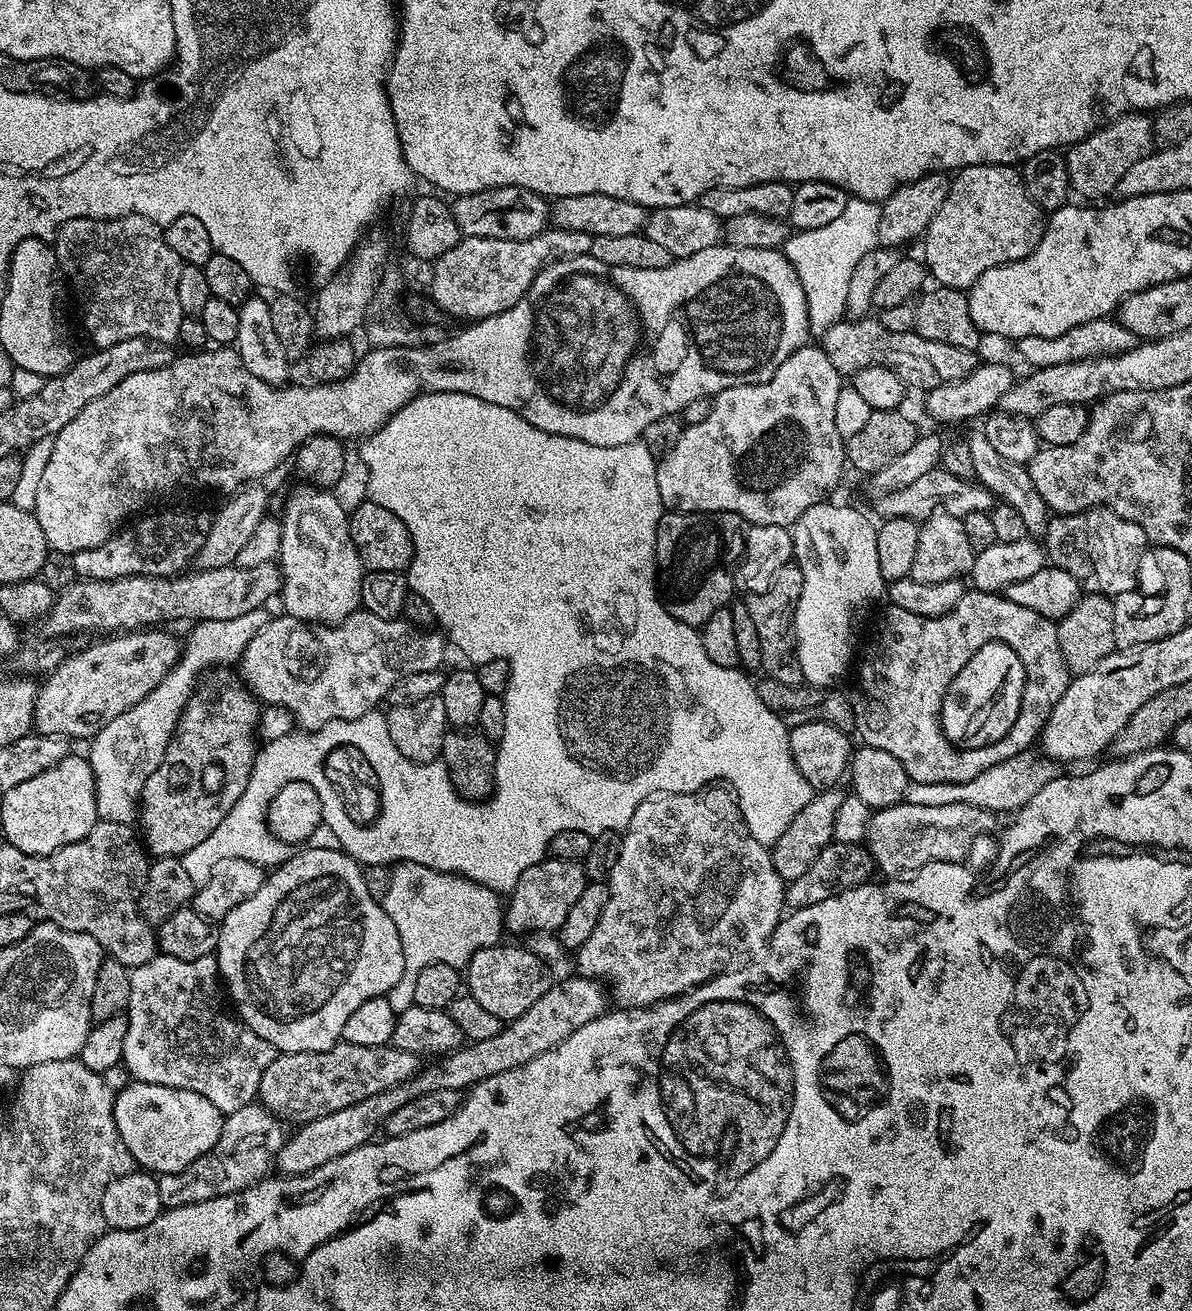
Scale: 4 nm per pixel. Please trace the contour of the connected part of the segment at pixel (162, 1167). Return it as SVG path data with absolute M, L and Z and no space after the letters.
M132 1080L115 1093L115 1098L112 1113L118 1134L122 1134L133 1161L153 1174L177 1172L190 1166L190 1162L209 1152L222 1134L225 1113L197 1092Z

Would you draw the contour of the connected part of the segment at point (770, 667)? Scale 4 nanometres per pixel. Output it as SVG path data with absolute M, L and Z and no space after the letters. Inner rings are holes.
M793 562L780 567L774 573L774 579L766 590L753 592L746 603L750 610L750 619L758 630L758 639L762 645L762 672L767 679L774 682L786 682L786 686L804 684L802 662L798 662L796 653L796 607L798 598L802 598L802 570L799 563Z

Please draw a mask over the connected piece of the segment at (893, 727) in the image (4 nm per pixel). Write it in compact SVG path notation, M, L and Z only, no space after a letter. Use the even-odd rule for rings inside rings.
M979 590L965 591L962 602L950 614L938 618L922 618L918 614L910 614L910 610L902 610L898 606L888 604L876 624L876 637L860 664L860 697L853 699L856 715L856 732L863 743L870 748L886 750L886 754L894 754L898 762L908 774L913 784L961 784L970 782L970 778L978 778L982 770L990 770L990 766L998 766L998 762L1006 762L1015 756L1025 755L1032 743L1041 739L1046 722L1062 694L1066 694L1070 673L1062 658L1062 650L1058 642L1056 624L1047 620L1042 614L1020 606L1018 602L1010 602L1007 595ZM992 641L1001 641L1018 650L1025 664L1028 681L1024 684L1024 697L1018 718L1014 726L998 742L983 744L977 748L957 746L948 740L941 724L943 698L958 674L958 670L966 665L972 655Z

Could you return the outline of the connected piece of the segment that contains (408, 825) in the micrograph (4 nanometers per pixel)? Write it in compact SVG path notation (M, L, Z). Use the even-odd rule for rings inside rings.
M430 392L417 396L406 406L394 414L379 428L376 433L367 437L359 445L360 456L368 467L367 495L378 506L386 506L390 514L402 518L406 530L412 539L414 554L407 570L408 587L415 595L426 598L430 602L430 610L434 610L436 624L442 626L445 637L473 665L487 660L506 660L510 666L510 686L505 690L506 734L498 741L496 754L496 790L487 802L469 802L463 800L452 789L448 780L448 771L443 759L432 760L428 764L416 764L403 756L390 742L388 717L383 711L373 710L362 714L362 718L353 720L335 720L321 728L297 730L286 738L267 741L264 749L255 753L252 761L252 773L246 782L246 790L242 790L242 798L234 802L230 814L218 822L218 826L194 850L185 852L182 859L186 866L186 874L190 874L190 882L197 886L206 883L210 878L210 870L214 870L222 858L246 858L257 862L263 861L264 852L274 845L274 835L269 827L268 808L272 800L286 786L288 780L301 780L318 790L318 798L322 802L322 824L332 831L343 851L361 865L383 864L395 866L401 862L421 864L437 868L439 872L455 872L489 888L497 894L511 893L518 878L530 866L545 859L550 838L562 830L582 830L593 837L600 832L619 833L627 829L634 810L647 800L662 792L699 792L706 782L724 780L730 785L736 801L744 815L746 826L754 838L765 846L776 843L790 822L794 822L794 814L806 806L814 795L814 790L802 778L794 758L790 754L790 729L784 724L781 713L772 712L758 698L758 690L753 677L740 668L718 666L718 662L710 662L706 654L706 646L702 646L699 631L688 624L678 622L664 609L661 593L658 591L658 569L656 566L656 531L662 515L662 505L658 494L658 478L656 477L657 457L646 450L642 442L623 444L622 446L594 446L590 442L582 442L578 438L570 438L562 434L539 429L522 414L510 410L506 406L494 406L494 402L486 402L482 398L474 398L470 394L457 392ZM340 740L352 740L352 744L360 744L368 756L372 756L372 764L376 764L376 772L380 772L380 780L375 787L380 792L380 817L373 824L356 824L356 820L347 812L346 800L336 800L332 796L332 788L328 788L328 780L320 776L320 756L332 748L332 744L340 744Z

